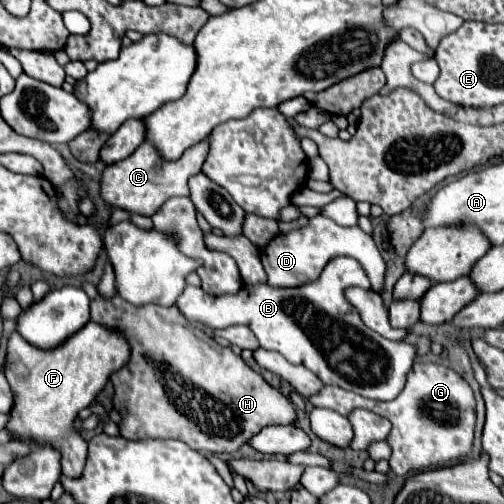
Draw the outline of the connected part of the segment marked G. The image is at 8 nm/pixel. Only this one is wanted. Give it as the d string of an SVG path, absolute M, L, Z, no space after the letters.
M414 364L408 372L404 390L398 394L398 398L388 402L368 400L338 386L324 386L308 400L318 408L330 408L342 416L348 416L350 410L364 408L388 418L392 422L392 432L388 436L388 444L392 448L390 468L396 476L452 466L466 460L472 452L476 422L472 388L454 370L442 364Z

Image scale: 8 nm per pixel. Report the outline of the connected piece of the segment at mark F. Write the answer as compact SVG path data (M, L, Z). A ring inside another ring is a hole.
M88 322L56 350L38 350L12 332L6 342L6 378L14 392L14 406L8 412L6 432L12 440L28 446L56 446L62 452L62 474L78 478L86 462L86 440L74 428L80 410L102 390L114 370L128 362L128 342L118 332L108 332L96 322Z

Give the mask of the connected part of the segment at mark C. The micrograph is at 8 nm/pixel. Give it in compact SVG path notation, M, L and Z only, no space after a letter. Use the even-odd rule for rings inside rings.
M142 142L140 148L126 160L110 164L100 176L100 196L112 208L122 208L130 214L152 216L172 196L188 196L188 178L198 174L208 152L208 142L198 142L192 150L186 150L176 162L162 162L150 142Z

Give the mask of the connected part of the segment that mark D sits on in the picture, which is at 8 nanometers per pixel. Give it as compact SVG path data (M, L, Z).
M324 216L312 218L306 228L278 234L266 246L260 248L260 258L262 264L266 266L268 284L282 286L282 288L294 288L294 286L304 286L308 282L314 282L322 274L328 260L342 254L352 258L382 258L370 234L366 234L358 226L350 226L350 228L338 226L336 222Z

